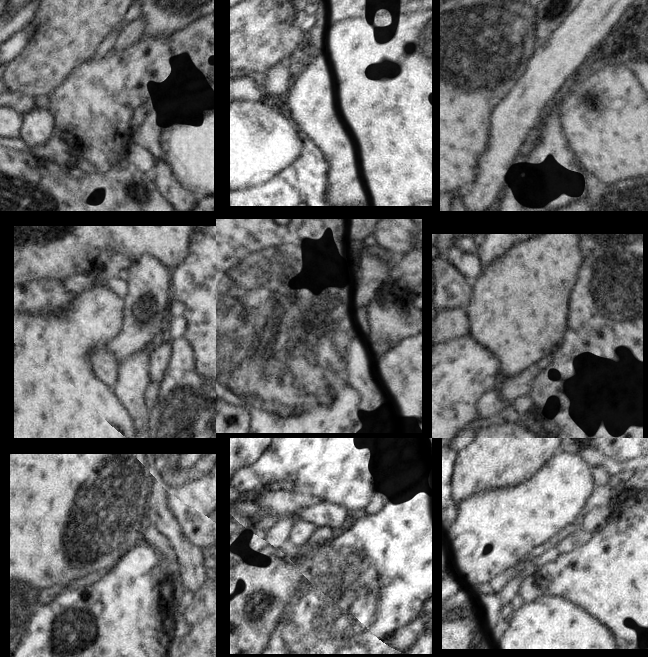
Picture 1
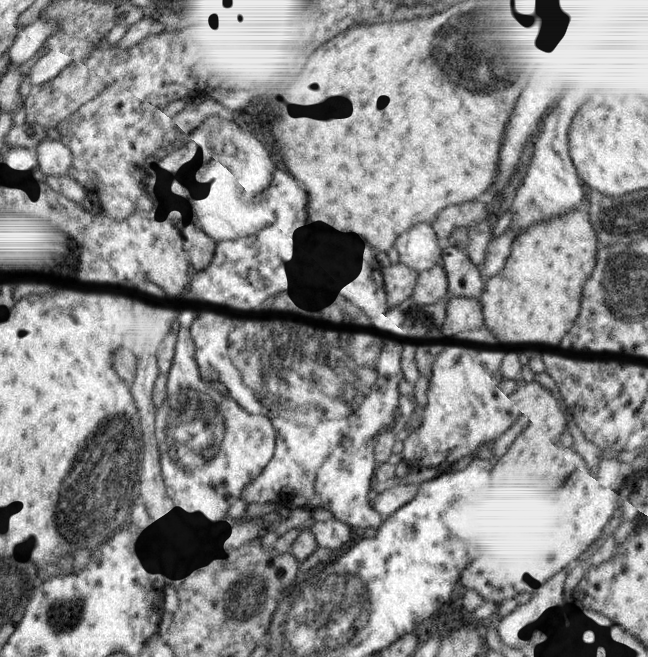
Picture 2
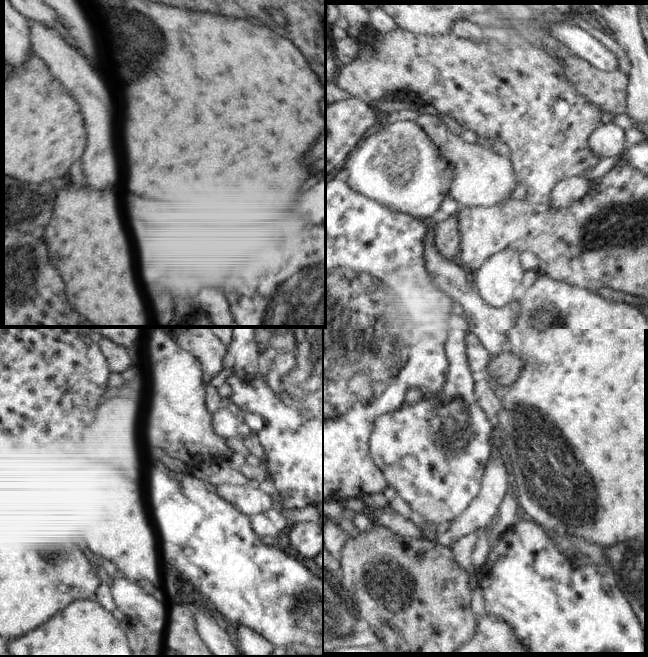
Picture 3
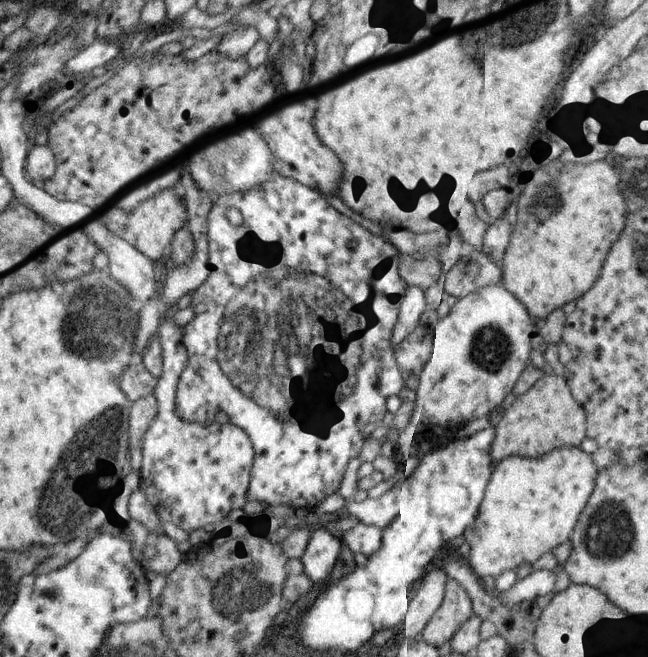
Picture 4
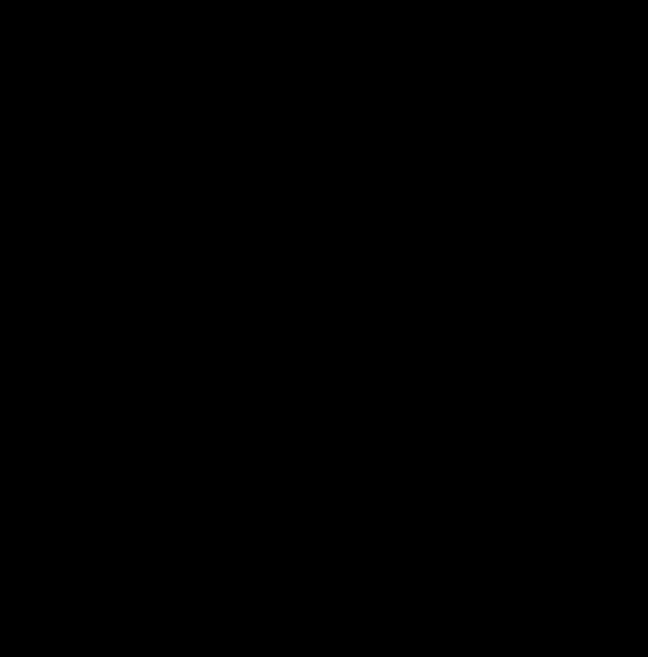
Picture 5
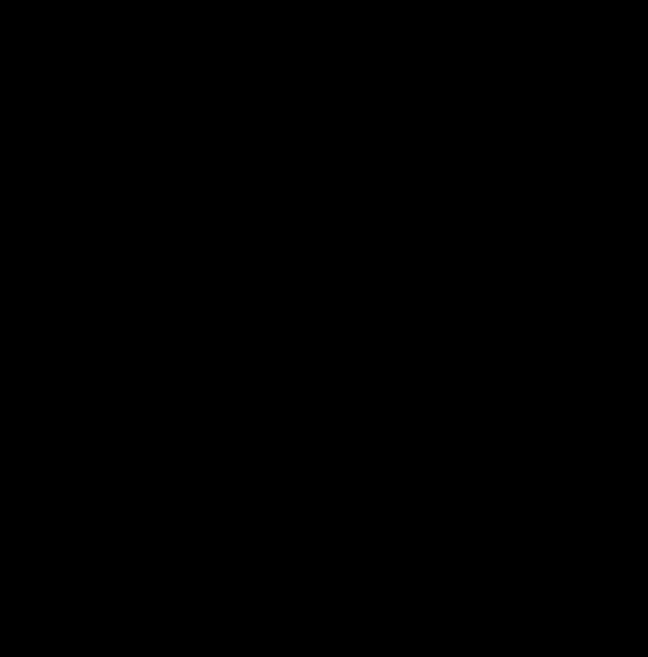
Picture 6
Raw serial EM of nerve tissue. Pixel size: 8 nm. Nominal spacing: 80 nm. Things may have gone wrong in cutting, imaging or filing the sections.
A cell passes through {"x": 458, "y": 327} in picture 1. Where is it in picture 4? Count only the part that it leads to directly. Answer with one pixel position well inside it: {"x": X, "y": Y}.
{"x": 475, "y": 270}

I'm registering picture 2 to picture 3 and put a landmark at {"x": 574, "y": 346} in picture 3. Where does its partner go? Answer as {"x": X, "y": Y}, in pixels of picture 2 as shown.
{"x": 77, "y": 340}

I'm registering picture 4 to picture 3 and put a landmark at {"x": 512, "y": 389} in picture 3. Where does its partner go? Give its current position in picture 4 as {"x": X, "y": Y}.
{"x": 117, "y": 404}

